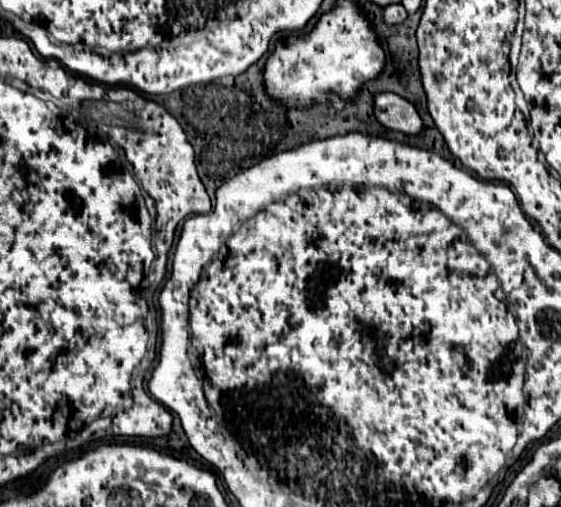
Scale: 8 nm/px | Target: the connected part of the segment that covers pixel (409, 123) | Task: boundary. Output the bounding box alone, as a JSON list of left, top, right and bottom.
[374,94,424,134]

